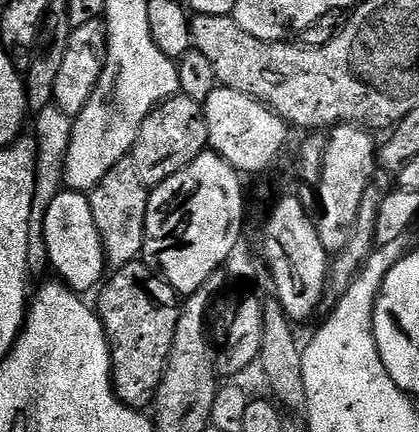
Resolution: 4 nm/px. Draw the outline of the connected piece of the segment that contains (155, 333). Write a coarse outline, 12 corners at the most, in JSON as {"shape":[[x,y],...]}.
{"shape":[[140,259],[103,282],[112,387],[147,410],[181,298]]}

